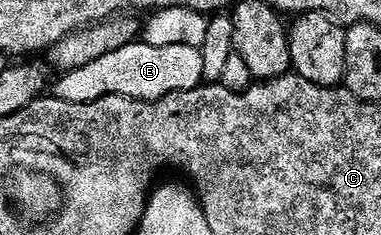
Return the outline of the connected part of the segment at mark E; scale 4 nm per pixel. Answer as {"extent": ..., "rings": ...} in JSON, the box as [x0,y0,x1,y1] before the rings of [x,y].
{"extent":[53,42,204,104],"rings":[[[132,42],[121,46],[121,50],[113,50],[113,54],[105,54],[89,62],[89,66],[81,66],[72,72],[64,72],[58,79],[59,81],[56,84],[54,81],[53,84],[54,99],[64,100],[70,104],[88,104],[106,96],[124,96],[134,100],[160,100],[174,92],[193,90],[204,83],[203,59],[198,48],[193,46],[153,46],[142,42]]]}

